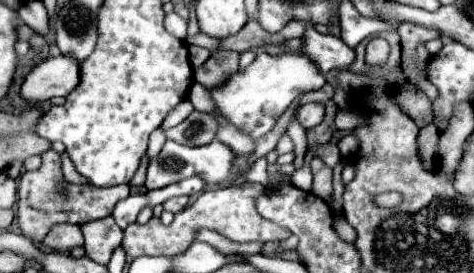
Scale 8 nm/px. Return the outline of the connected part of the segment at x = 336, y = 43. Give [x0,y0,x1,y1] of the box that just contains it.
[303,27,355,73]

